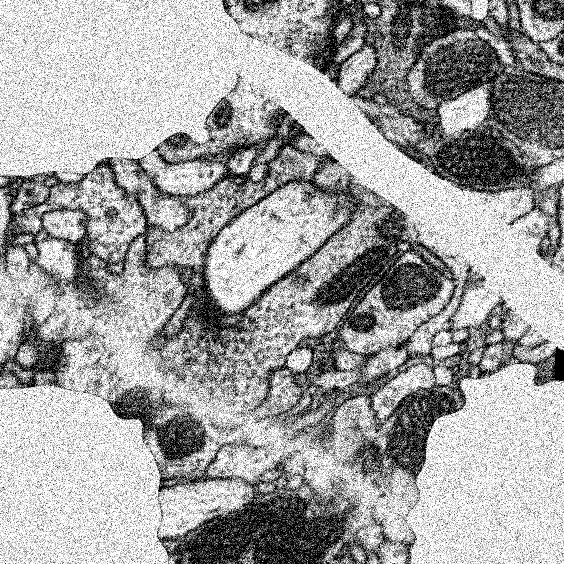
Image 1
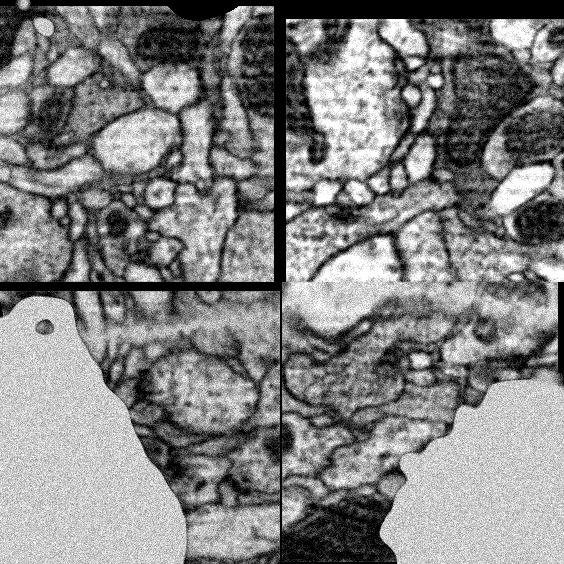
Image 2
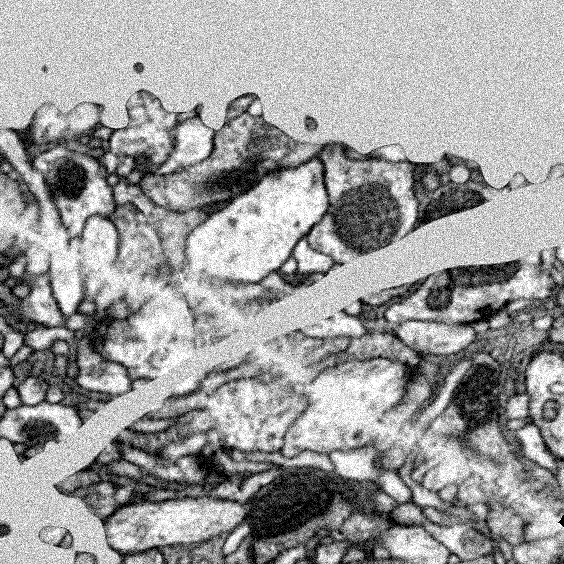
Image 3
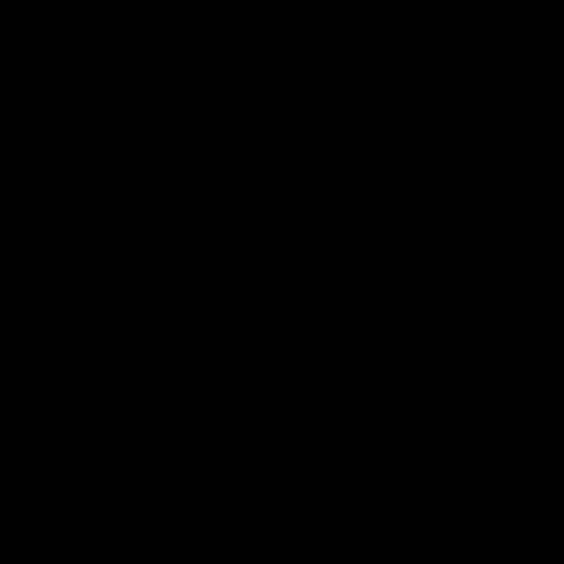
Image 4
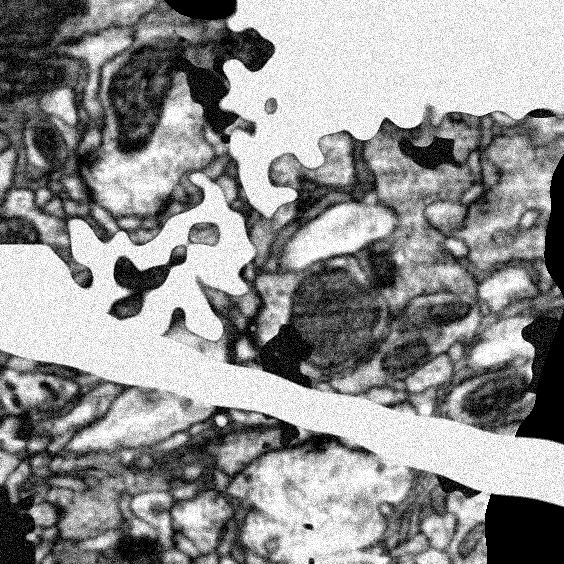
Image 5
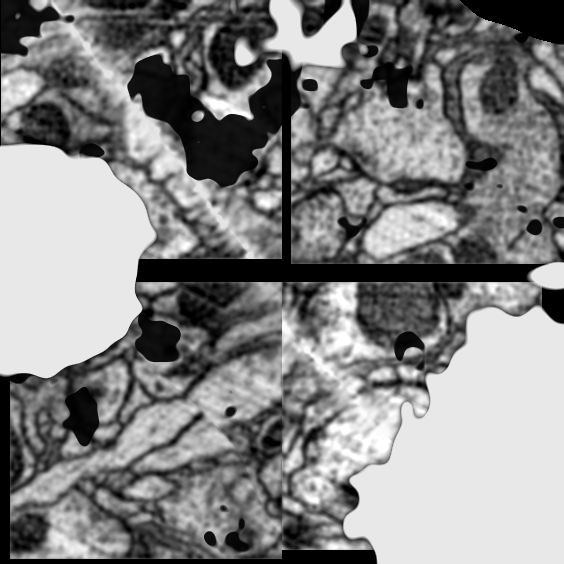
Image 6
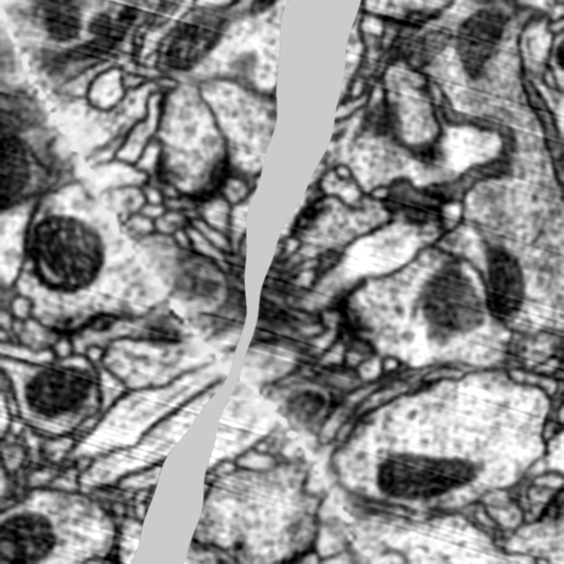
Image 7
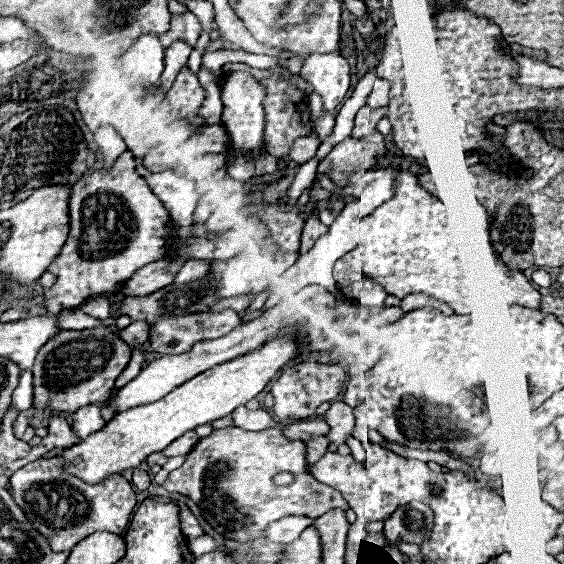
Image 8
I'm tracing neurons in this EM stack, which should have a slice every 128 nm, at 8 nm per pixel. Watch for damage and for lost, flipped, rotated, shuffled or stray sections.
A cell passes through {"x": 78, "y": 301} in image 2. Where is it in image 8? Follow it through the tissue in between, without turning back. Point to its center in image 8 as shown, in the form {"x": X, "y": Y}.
{"x": 78, "y": 368}

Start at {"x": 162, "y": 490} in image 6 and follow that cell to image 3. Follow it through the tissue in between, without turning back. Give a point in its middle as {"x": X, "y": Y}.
{"x": 46, "y": 425}

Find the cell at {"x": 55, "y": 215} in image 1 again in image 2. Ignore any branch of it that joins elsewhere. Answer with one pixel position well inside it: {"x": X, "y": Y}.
{"x": 162, "y": 253}

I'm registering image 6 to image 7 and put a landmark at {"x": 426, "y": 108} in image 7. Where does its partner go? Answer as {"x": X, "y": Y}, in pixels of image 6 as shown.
{"x": 439, "y": 111}

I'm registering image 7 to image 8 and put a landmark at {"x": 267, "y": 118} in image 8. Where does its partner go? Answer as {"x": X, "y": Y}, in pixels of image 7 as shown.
{"x": 215, "y": 141}

